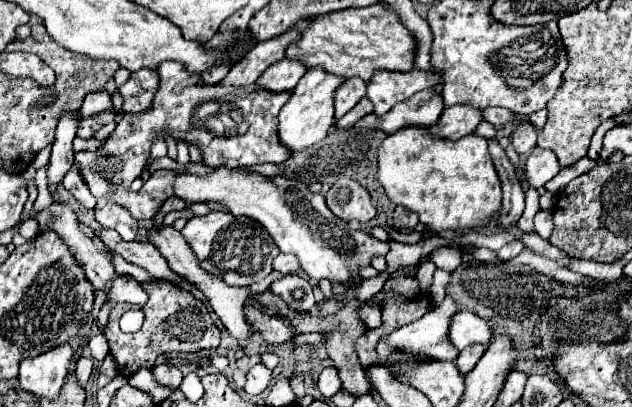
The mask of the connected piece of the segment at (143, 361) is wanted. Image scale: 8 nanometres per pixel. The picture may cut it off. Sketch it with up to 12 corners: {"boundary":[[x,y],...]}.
{"boundary":[[168,281],[146,283],[146,321],[102,331],[120,375],[152,369],[164,353],[220,345],[206,305]]}

